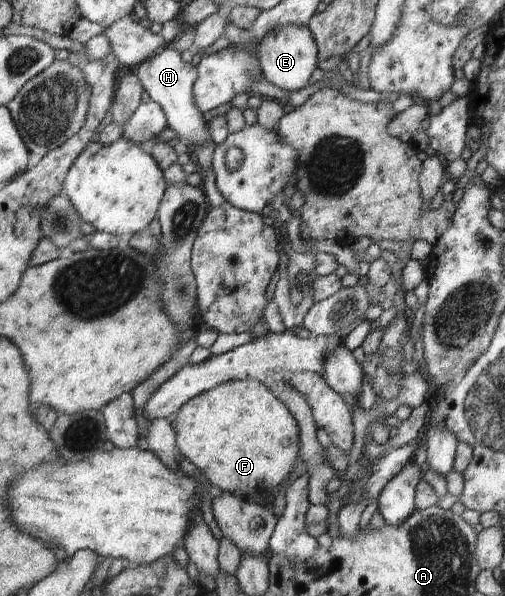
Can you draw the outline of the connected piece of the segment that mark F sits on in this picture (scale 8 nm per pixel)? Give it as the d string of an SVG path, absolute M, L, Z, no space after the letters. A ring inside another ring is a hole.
M232 379L232 381L220 383L220 385L214 387L214 389L202 391L200 395L192 397L190 401L185 405L182 405L174 417L175 420L173 421L173 428L175 431L176 447L178 447L178 451L180 451L180 454L184 458L188 459L190 463L193 463L200 473L206 475L215 490L229 492L234 495L238 495L239 497L243 497L244 499L249 499L251 502L255 502L256 504L265 506L266 501L262 499L262 495L260 495L260 493L270 493L270 491L275 490L278 491L278 486L282 483L282 479L290 475L290 472L293 471L294 463L299 461L299 429L292 413L288 411L286 405L284 405L282 401L279 401L277 397L274 396L274 393L270 391L265 383L261 383L256 379L244 379L237 381Z

